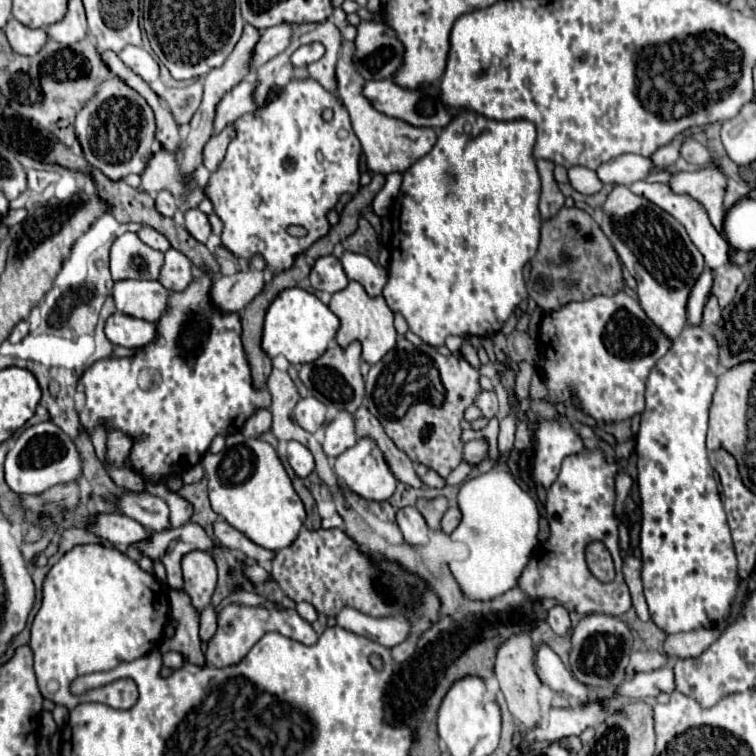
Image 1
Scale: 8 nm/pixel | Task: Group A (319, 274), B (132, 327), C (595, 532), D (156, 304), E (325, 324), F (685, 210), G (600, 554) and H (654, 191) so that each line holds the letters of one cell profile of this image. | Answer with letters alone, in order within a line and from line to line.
A
B
C
D
E
F H
G

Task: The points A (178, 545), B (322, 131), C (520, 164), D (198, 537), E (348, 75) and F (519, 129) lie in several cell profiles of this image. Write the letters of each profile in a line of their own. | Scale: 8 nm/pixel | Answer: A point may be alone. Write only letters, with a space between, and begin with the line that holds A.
A D
B
C F
E

